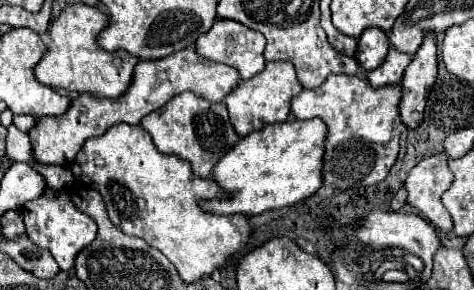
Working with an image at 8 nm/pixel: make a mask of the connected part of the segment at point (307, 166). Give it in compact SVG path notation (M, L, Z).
M293 119L267 125L257 133L249 133L219 159L211 173L211 179L221 187L225 197L205 199L199 207L209 213L241 213L251 217L265 211L277 211L311 197L321 187L323 143L325 123L321 119Z

